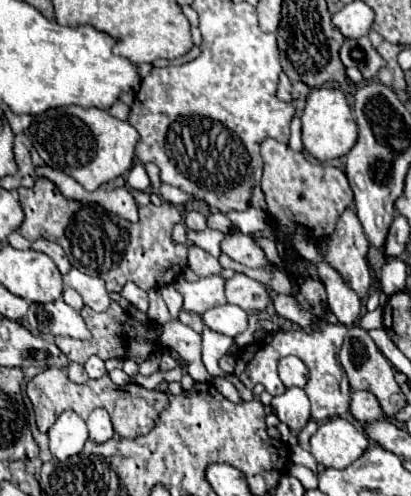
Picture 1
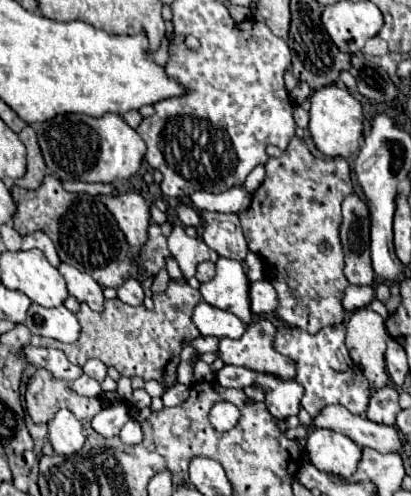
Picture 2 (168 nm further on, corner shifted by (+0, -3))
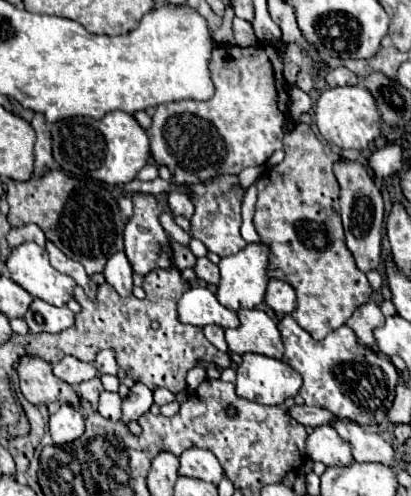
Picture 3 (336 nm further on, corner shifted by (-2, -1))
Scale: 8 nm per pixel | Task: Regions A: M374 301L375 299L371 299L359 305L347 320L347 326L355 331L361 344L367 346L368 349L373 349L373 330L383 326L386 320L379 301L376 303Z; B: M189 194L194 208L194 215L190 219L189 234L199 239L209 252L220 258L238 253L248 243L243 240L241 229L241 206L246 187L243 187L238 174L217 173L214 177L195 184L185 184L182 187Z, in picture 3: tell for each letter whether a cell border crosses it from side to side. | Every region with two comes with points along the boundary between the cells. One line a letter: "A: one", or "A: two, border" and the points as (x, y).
A: one
B: one

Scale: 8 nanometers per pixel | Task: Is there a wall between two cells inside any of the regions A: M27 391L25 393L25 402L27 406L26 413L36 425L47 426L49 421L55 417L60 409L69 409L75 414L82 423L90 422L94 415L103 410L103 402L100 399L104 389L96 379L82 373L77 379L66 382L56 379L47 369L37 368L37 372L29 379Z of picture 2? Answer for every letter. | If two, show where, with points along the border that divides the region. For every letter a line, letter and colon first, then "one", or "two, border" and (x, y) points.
A: two, border (68, 382), (78, 394), (99, 397)

